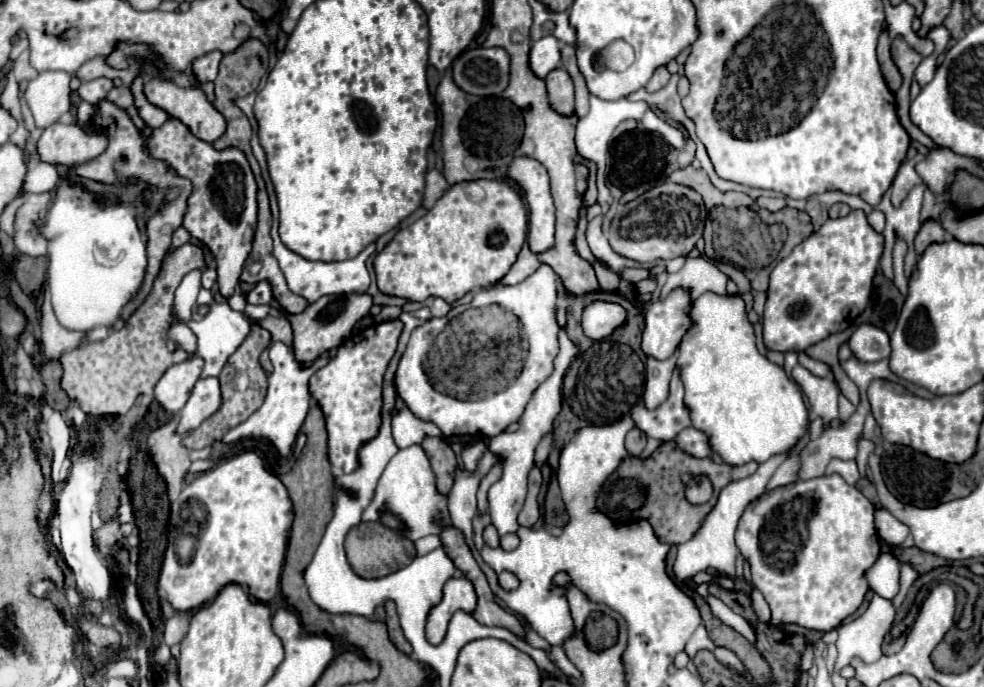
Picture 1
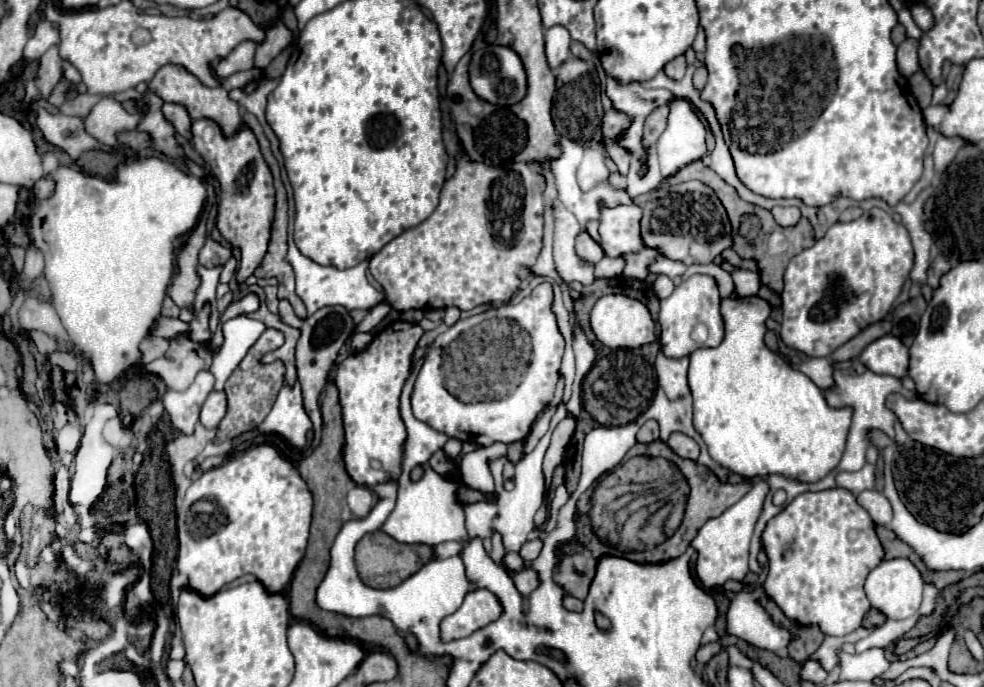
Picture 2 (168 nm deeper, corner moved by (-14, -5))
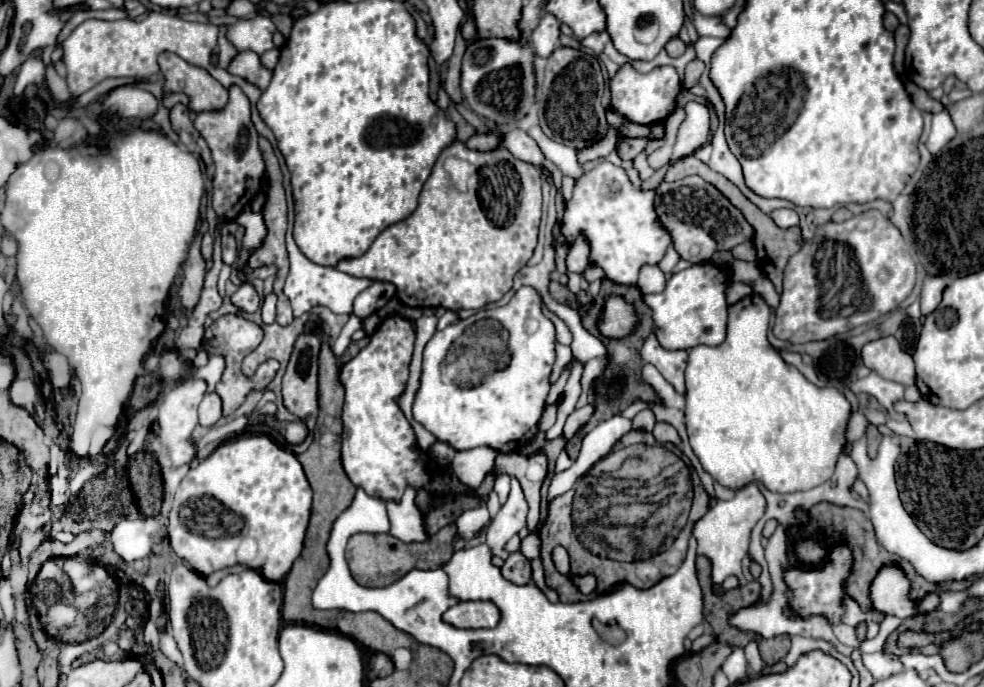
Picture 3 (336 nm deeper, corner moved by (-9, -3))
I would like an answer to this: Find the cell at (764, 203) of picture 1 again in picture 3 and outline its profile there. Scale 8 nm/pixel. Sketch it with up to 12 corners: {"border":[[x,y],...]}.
{"border":[[773,210],[771,218],[779,228],[799,224],[797,212]]}

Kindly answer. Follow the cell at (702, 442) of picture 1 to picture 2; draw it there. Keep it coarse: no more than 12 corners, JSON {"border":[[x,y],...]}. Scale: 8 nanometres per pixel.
{"border":[[682,432],[670,434],[668,446],[678,456],[696,460],[698,444]]}

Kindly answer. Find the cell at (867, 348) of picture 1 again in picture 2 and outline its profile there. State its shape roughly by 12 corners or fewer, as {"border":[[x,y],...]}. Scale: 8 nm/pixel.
{"border":[[886,334],[868,344],[860,360],[868,370],[900,378],[908,374],[908,348]]}

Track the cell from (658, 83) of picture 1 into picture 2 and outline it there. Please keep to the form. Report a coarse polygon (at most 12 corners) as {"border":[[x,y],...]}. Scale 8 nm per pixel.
{"border":[[676,56],[664,66],[668,76],[680,80],[686,70],[684,56]]}

